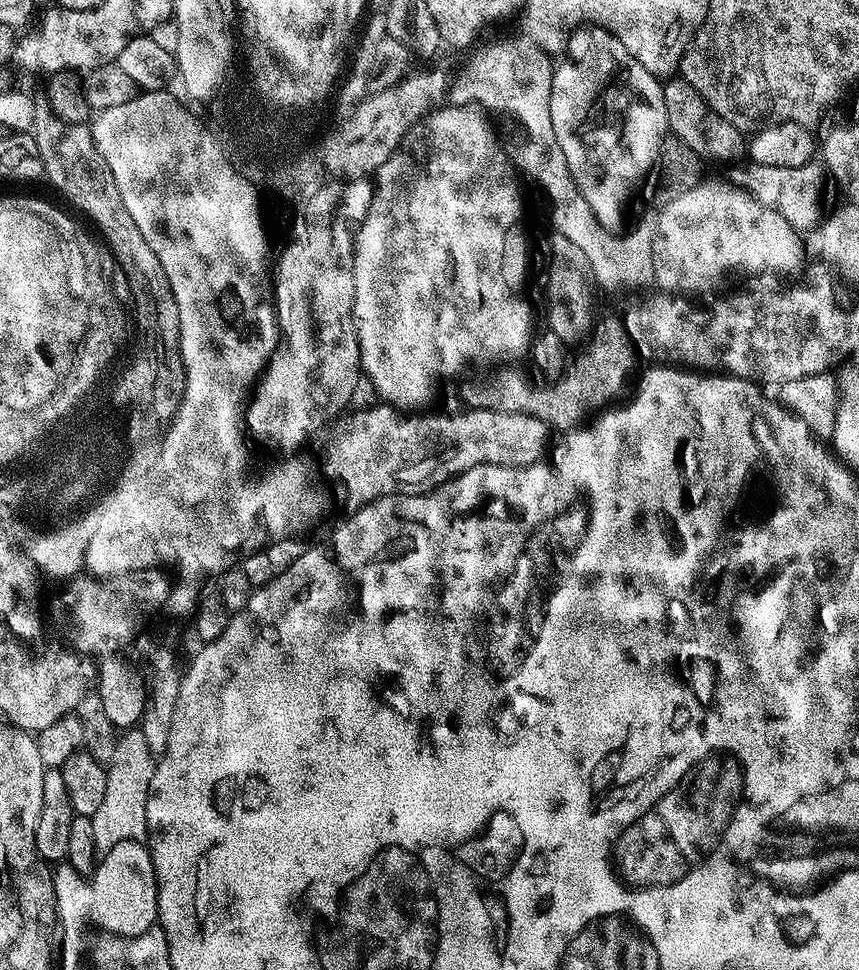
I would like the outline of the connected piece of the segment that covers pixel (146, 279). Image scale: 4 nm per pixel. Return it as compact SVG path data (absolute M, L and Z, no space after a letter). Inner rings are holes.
M40 106L36 109L34 135L46 180L100 227L101 234L112 247L111 255L117 256L115 259L119 267L128 268L128 288L132 291L135 315L138 317L142 312L152 312L152 300L156 300L156 308L160 308L160 304L164 304L164 308L172 308L174 298L170 282L166 278L166 270L162 270L162 262L158 262L154 250L150 250L150 245L146 243L146 238L142 238L138 226L134 226L134 218L130 218L126 206L122 206L122 194L118 194L118 186L114 186L111 174L100 159L89 125L84 122L65 123L51 107Z

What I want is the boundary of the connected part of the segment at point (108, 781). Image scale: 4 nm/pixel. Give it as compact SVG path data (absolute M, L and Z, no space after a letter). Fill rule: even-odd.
M128 730L117 739L116 749L111 760L107 761L104 772L105 790L101 805L90 817L94 832L94 846L97 853L103 854L127 840L143 841L148 834L146 808L148 785L152 781L154 762L146 738L139 730Z

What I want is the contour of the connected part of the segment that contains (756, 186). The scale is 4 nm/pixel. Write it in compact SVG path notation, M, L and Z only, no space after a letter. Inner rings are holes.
M813 162L806 166L762 166L749 163L745 172L740 172L734 178L748 195L754 197L760 204L773 208L790 226L797 230L815 229L821 223L820 199L824 196L824 180L826 172L819 163Z

